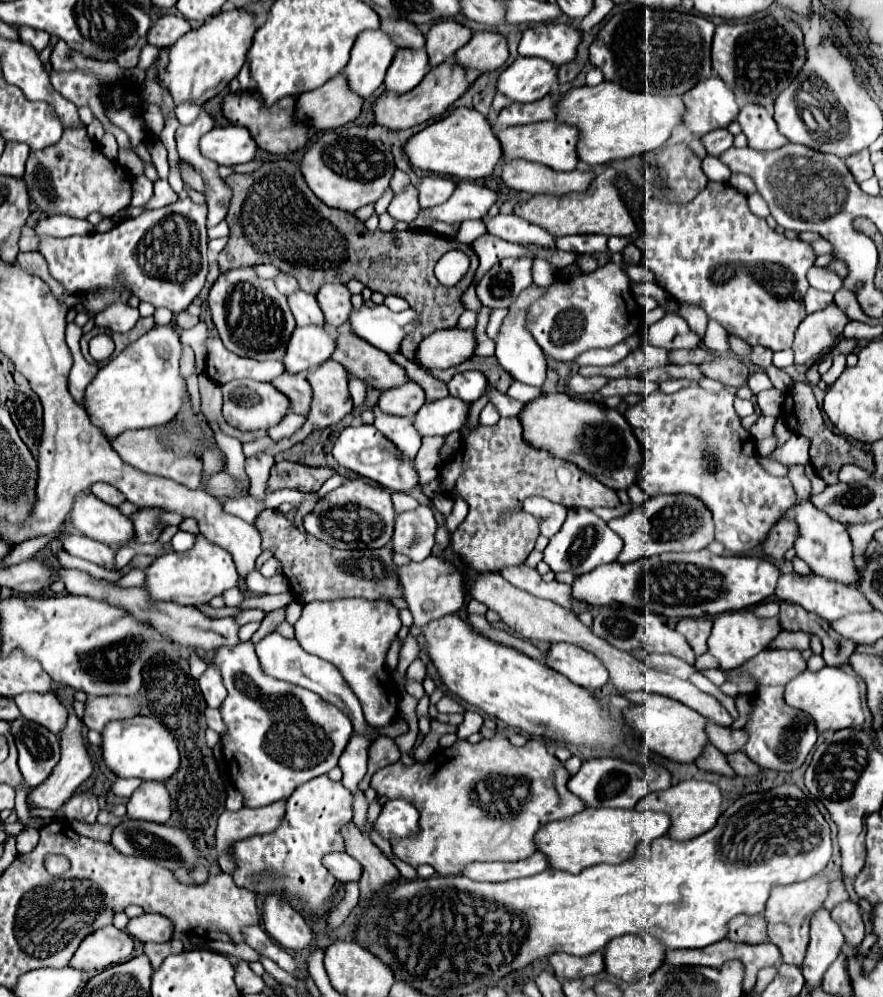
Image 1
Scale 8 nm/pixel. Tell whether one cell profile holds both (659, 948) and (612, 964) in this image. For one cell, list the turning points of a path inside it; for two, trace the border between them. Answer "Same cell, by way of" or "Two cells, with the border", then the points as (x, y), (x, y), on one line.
Same cell, by way of (609, 956)

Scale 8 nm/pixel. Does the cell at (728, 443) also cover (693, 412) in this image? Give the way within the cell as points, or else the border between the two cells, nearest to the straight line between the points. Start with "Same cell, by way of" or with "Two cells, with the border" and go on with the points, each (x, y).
Same cell, by way of (707, 422)

